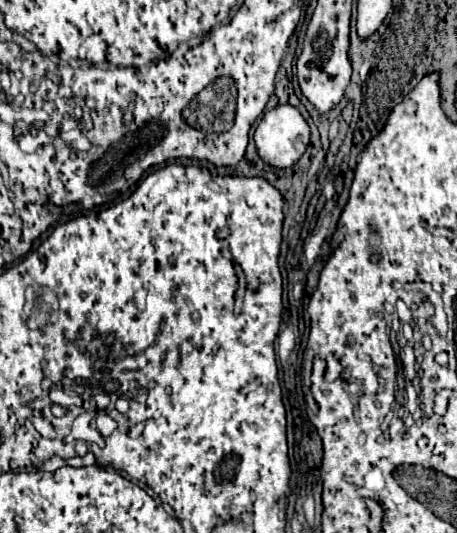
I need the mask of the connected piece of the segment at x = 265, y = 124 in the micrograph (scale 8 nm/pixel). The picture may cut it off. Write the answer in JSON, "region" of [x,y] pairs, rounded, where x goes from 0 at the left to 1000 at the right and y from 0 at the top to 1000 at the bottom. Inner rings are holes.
{"region":[[[635,193],[604,197],[582,210],[560,242],[560,276],[569,295],[600,313],[639,313],[674,272],[643,265],[630,242],[661,242],[661,261],[678,265],[678,238],[661,212]]]}

